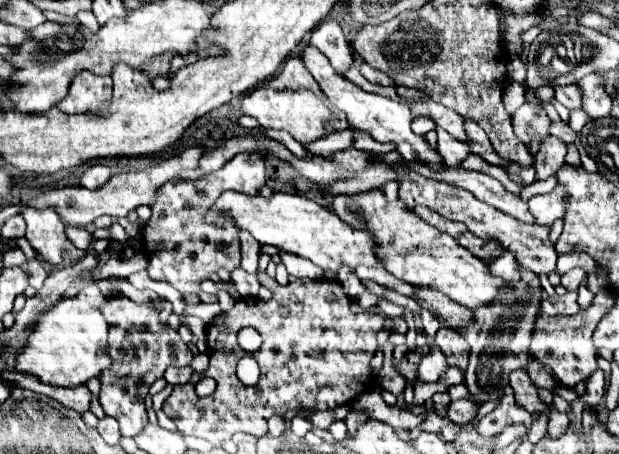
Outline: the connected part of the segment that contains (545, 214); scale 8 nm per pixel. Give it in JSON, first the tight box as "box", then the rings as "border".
{"box":[529,185,567,225],"border":[[[555,185],[555,189],[547,195],[535,195],[533,199],[529,199],[529,211],[535,215],[539,225],[553,225],[553,221],[563,217],[565,207],[567,201],[563,185]]]}

